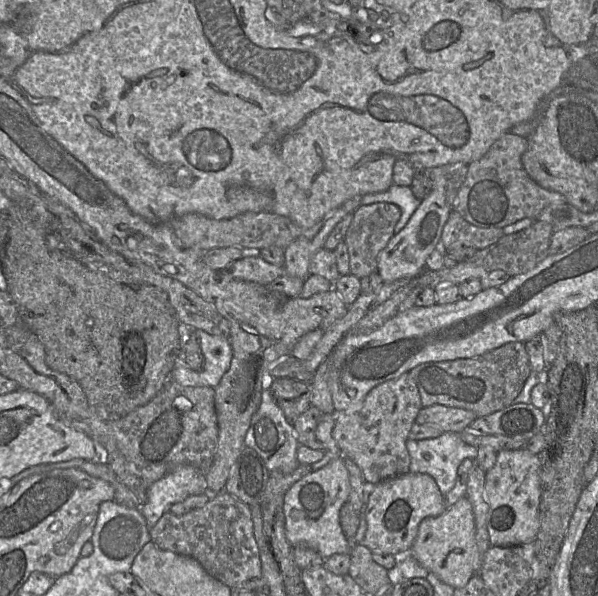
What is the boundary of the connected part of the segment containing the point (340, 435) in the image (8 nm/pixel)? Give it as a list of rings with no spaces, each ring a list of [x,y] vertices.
[[[409,372],[388,380],[371,389],[363,402],[354,409],[337,412],[333,429],[342,455],[351,458],[360,468],[366,482],[377,484],[410,472],[411,457],[406,442],[409,432],[422,408],[421,396],[414,378]]]

